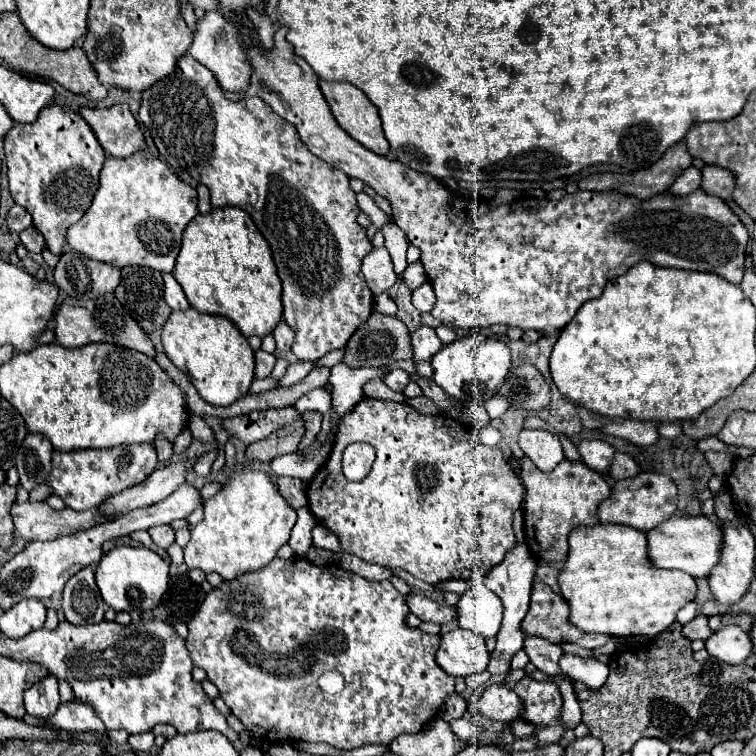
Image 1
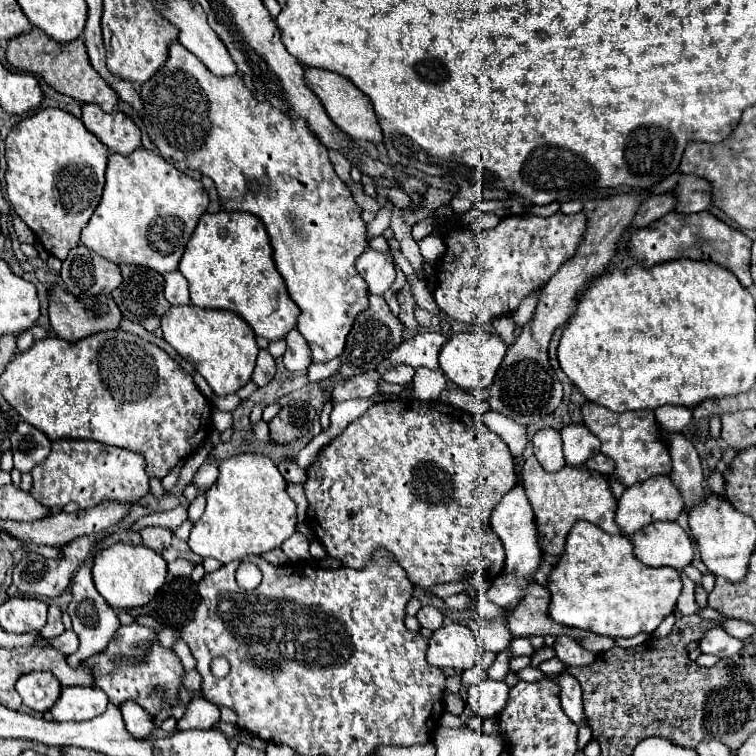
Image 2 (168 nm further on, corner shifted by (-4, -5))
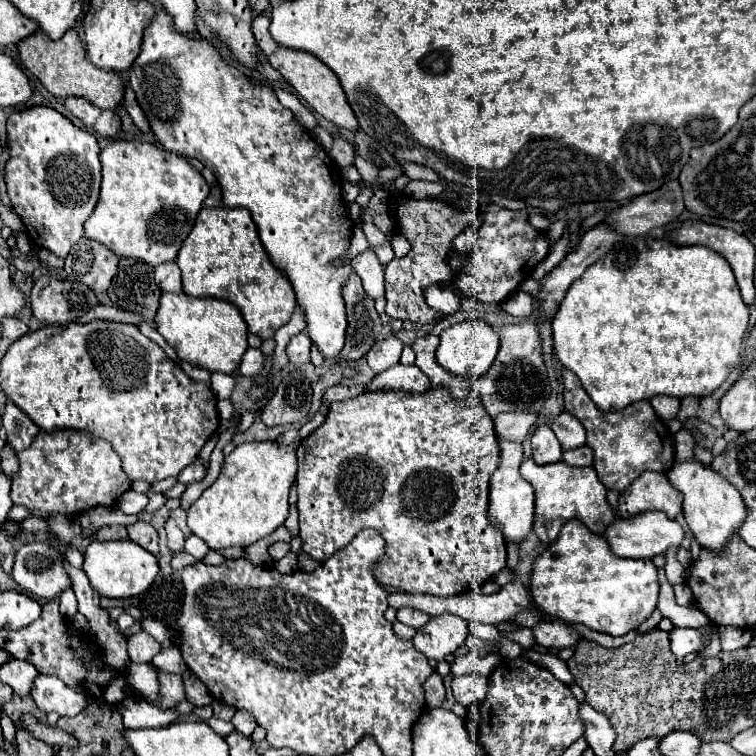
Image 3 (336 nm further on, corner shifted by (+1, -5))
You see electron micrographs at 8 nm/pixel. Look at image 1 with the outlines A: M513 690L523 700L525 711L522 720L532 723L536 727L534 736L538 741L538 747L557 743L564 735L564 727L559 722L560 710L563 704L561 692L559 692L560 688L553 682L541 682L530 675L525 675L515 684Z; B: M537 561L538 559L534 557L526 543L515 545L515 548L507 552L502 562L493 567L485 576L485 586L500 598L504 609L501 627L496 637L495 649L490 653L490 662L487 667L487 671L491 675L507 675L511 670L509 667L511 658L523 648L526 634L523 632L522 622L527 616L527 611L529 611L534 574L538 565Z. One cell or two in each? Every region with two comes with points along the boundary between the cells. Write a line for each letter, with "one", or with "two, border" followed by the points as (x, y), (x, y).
A: one
B: one

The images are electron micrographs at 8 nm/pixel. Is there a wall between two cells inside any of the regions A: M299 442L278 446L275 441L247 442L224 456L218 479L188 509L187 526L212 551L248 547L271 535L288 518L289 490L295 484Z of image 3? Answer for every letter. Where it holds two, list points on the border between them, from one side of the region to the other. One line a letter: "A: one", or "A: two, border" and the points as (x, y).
A: one

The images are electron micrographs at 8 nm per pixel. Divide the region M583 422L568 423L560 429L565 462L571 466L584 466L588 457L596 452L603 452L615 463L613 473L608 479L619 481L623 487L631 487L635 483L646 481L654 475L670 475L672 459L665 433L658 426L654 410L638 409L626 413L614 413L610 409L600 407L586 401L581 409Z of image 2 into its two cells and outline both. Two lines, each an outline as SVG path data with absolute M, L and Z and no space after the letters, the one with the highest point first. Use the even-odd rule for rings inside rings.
M586 401L581 409L581 416L583 416L583 424L601 442L600 452L615 463L615 469L608 475L608 479L619 481L627 488L635 483L646 481L648 477L654 477L654 475L670 475L672 459L669 444L665 440L664 431L658 426L654 410L638 409L626 413L614 413L610 409Z
M568 423L560 429L565 462L571 466L584 466L592 454L600 452L601 442L589 428L579 423Z

